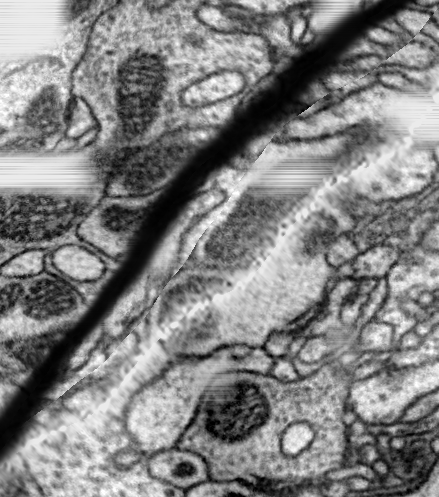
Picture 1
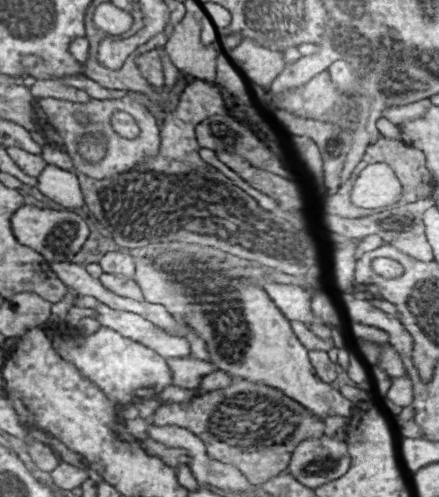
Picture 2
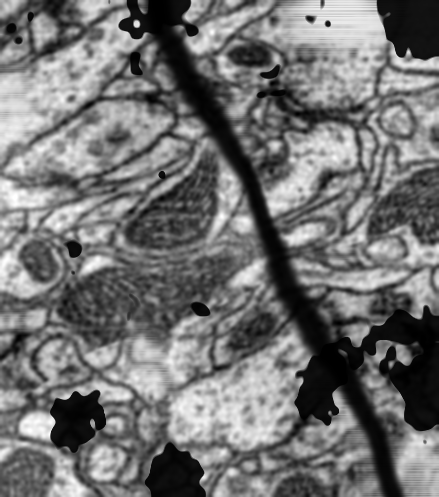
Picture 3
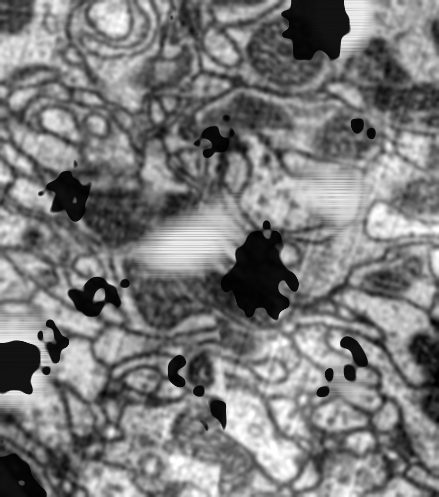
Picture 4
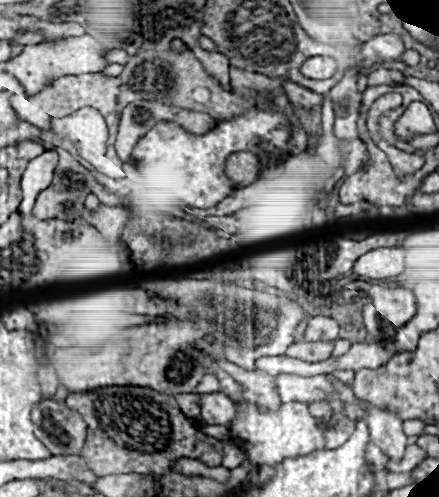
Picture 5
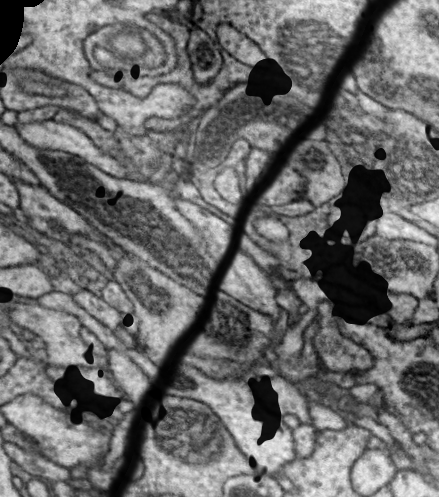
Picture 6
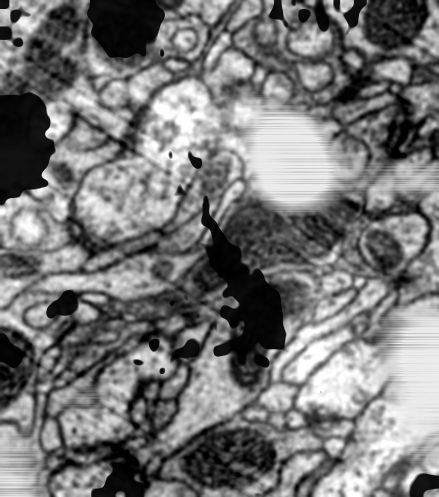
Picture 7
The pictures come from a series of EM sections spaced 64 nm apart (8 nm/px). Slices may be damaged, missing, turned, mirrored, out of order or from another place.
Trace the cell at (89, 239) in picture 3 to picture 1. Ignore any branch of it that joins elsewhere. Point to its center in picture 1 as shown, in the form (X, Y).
(343, 250)

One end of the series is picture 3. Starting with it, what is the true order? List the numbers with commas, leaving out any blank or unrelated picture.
3, 7, 2, 5, 4, 6, 1

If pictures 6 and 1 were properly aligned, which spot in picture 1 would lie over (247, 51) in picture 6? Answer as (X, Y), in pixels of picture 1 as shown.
(210, 87)

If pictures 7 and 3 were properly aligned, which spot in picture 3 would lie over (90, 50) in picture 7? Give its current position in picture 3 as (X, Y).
(339, 488)

